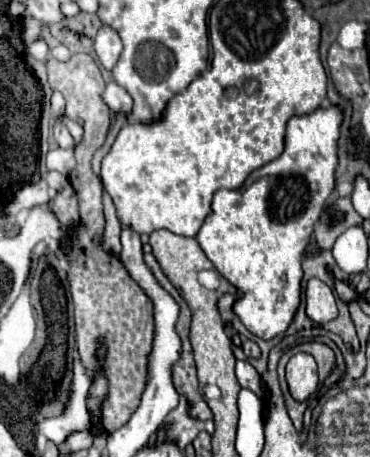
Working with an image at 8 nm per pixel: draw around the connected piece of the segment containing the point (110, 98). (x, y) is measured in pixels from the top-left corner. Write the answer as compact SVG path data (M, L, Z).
M114 80L106 86L102 98L110 106L112 112L128 112L128 110L132 110L132 96L128 96L128 92L124 88L120 88L120 84L116 84Z

